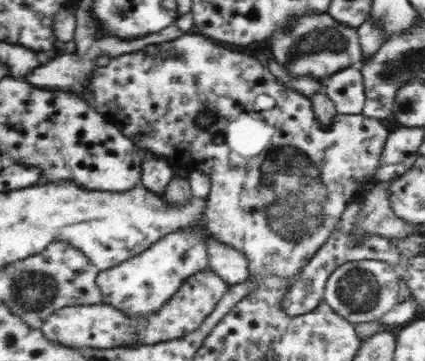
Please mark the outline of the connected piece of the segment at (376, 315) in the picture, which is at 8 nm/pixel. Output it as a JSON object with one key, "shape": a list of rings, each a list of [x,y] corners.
{"shape":[[[377,259],[345,262],[337,266],[325,282],[323,308],[337,312],[352,323],[379,320],[398,302],[399,279],[388,262]]]}

